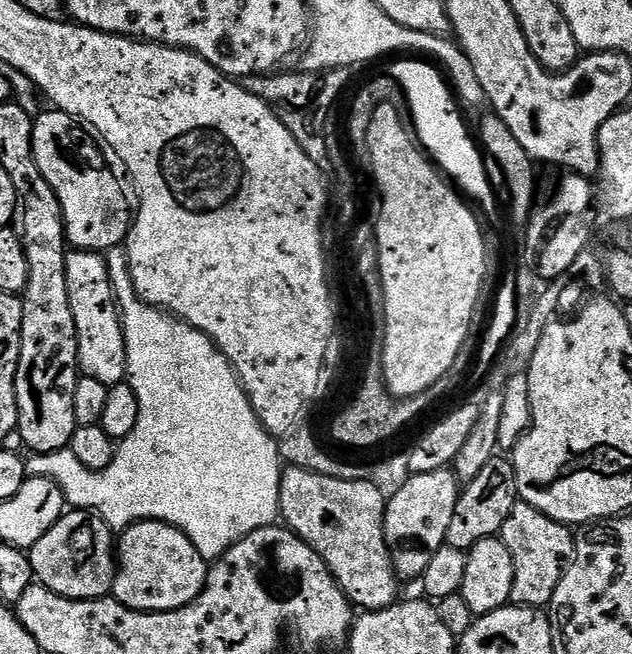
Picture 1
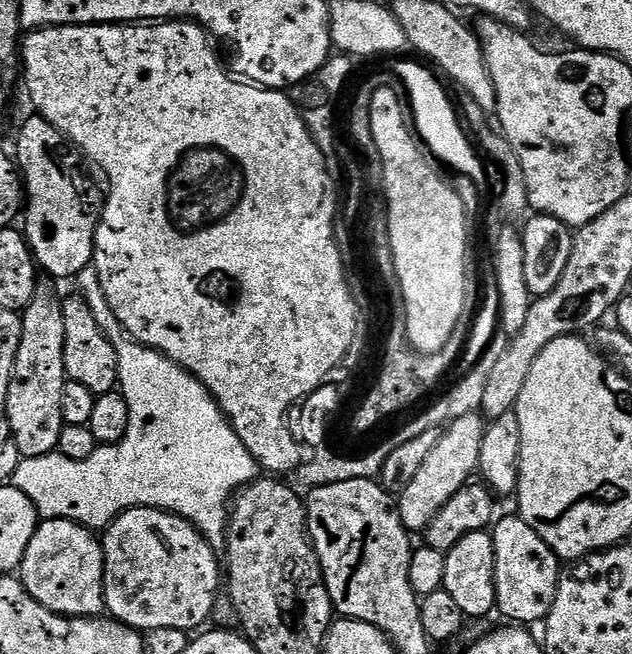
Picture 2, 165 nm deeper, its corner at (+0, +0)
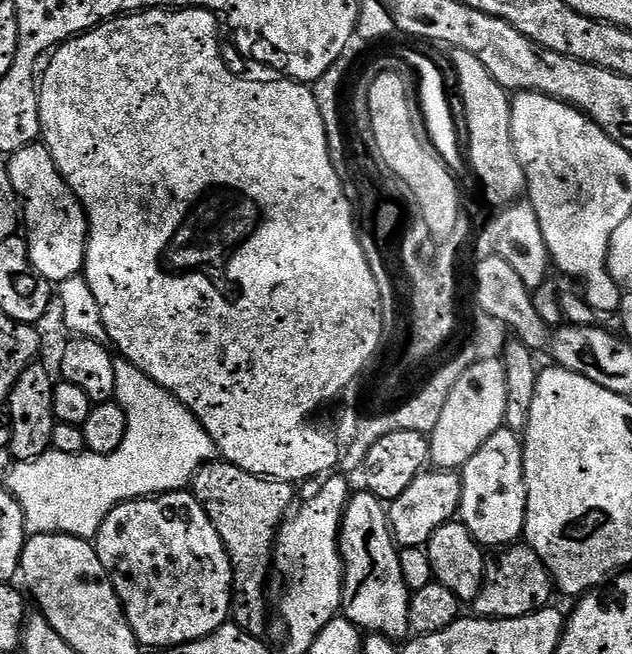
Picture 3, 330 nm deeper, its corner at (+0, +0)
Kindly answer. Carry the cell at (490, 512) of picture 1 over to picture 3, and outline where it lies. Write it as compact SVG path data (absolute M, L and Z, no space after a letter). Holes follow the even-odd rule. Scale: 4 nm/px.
M425 470L387 505L392 537L400 548L424 548L434 530L457 519L462 502L462 475L456 470Z

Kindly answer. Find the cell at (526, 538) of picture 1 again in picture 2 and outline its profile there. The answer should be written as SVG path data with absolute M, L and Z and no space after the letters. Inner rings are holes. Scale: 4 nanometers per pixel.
M518 514L512 516L501 515L493 523L490 531L494 542L494 586L496 587L496 612L504 615L505 621L516 626L539 625L547 620L550 610L554 606L554 598L558 594L558 586L562 575L562 561L560 557L538 538L538 530L530 526Z

